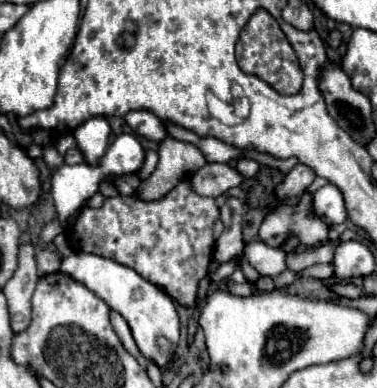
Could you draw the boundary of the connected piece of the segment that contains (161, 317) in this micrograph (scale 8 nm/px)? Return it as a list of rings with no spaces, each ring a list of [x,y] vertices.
[[[71,253],[69,257],[63,259],[61,271],[71,275],[75,281],[81,281],[87,289],[97,293],[97,297],[101,297],[111,309],[119,311],[127,319],[133,331],[133,337],[137,341],[137,347],[145,357],[155,361],[159,367],[165,367],[169,363],[169,359],[173,357],[173,351],[169,353],[159,351],[157,339],[165,337],[173,347],[179,343],[179,315],[175,309],[175,303],[169,299],[169,295],[163,289],[145,281],[131,267],[125,267],[113,259],[105,259],[91,253]]]

